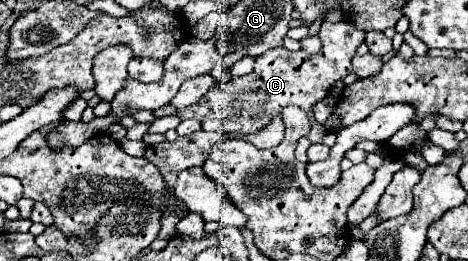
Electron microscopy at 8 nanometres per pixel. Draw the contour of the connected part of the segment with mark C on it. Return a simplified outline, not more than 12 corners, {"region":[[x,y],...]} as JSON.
{"region":[[324,21],[322,49],[270,49],[176,117],[250,135],[286,105],[312,105],[352,73],[364,31]]}

